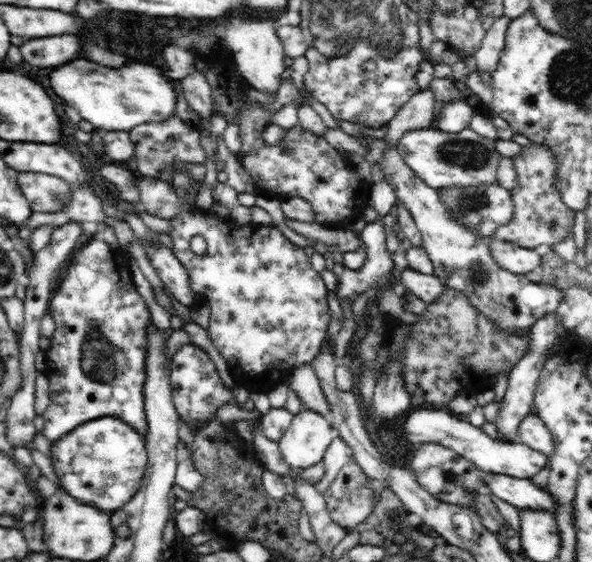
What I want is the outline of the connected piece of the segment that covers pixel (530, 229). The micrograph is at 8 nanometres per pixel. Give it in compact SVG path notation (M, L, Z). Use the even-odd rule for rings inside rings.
M533 143L522 146L521 153L512 158L512 163L518 174L518 185L510 190L514 202L513 218L497 228L493 238L533 249L542 245L553 248L557 242L573 234L576 212L561 201L561 193L554 184L557 163L553 153L549 152L549 147Z

